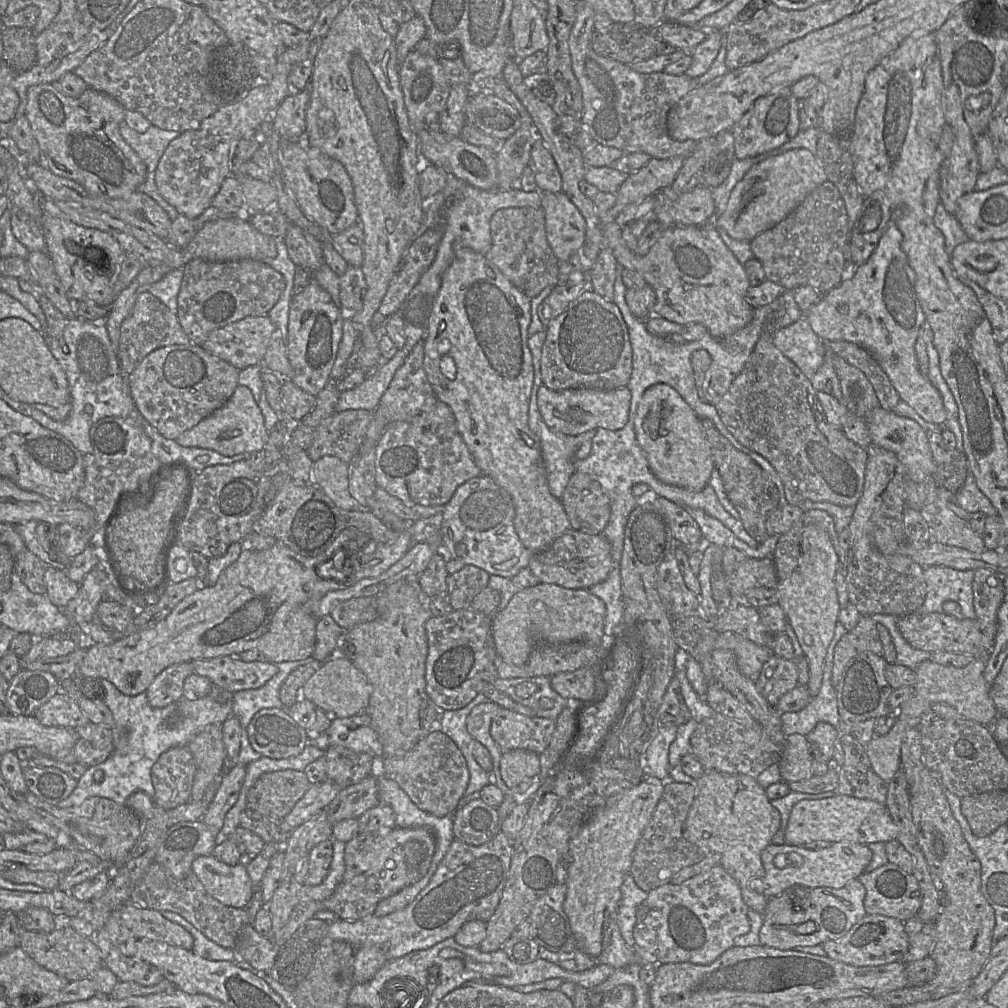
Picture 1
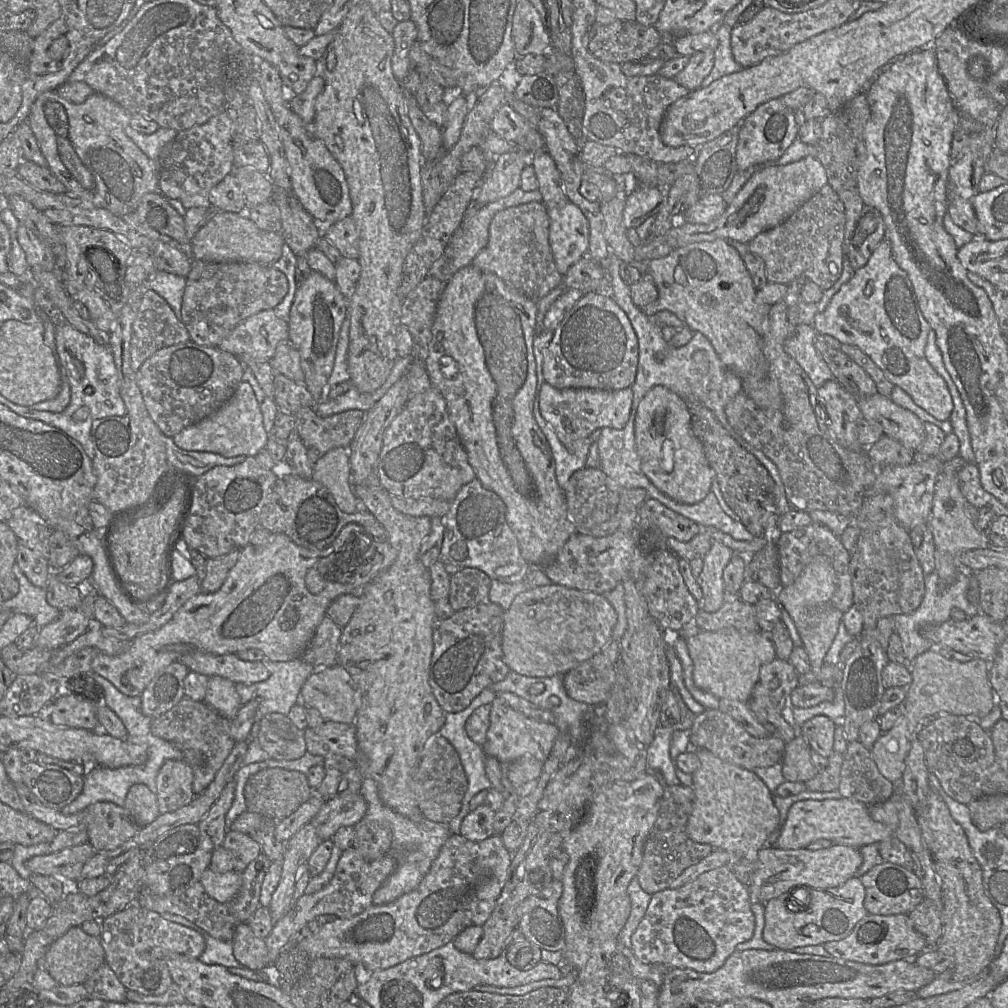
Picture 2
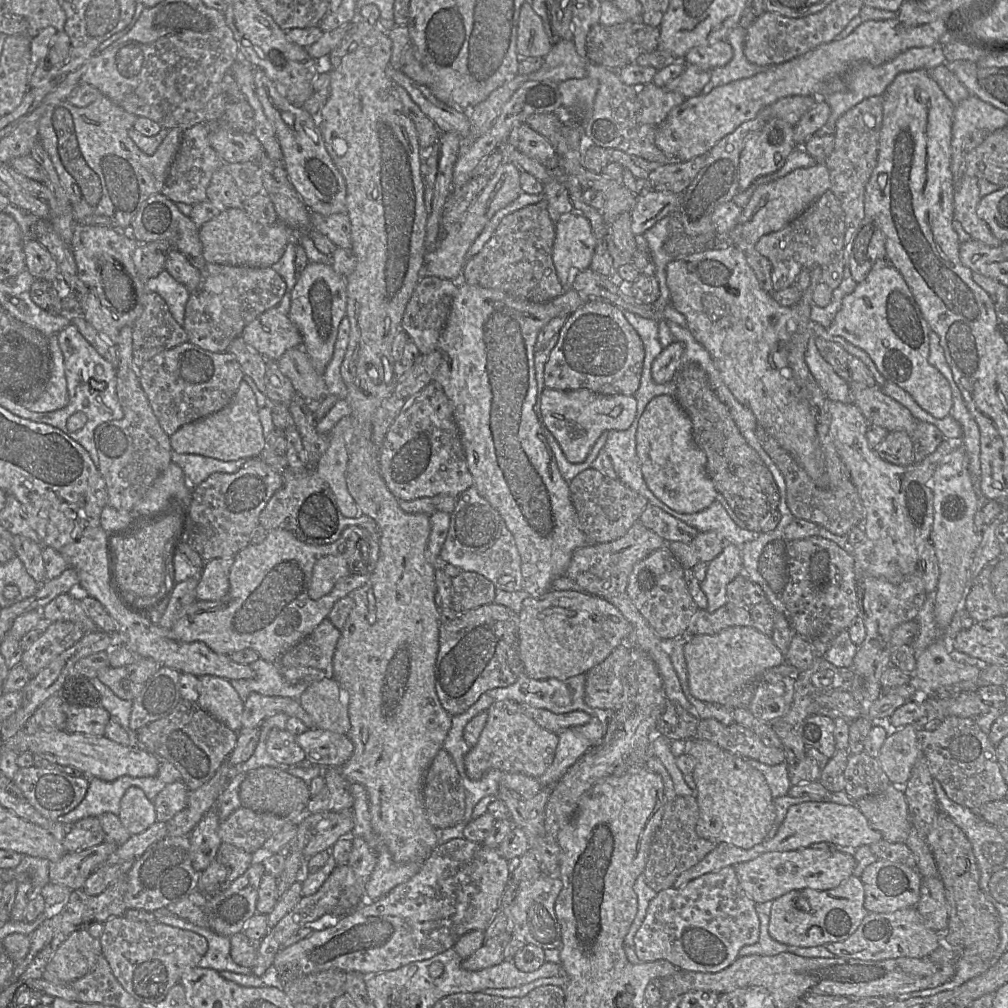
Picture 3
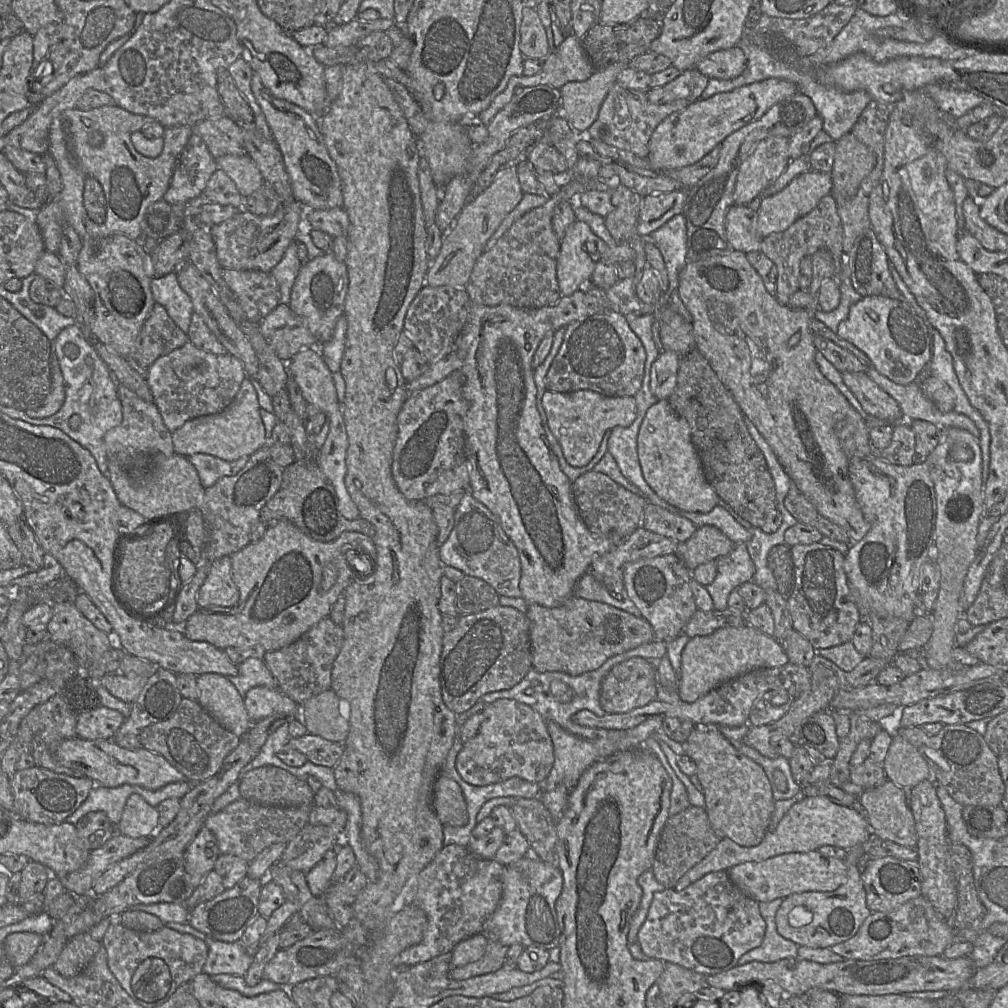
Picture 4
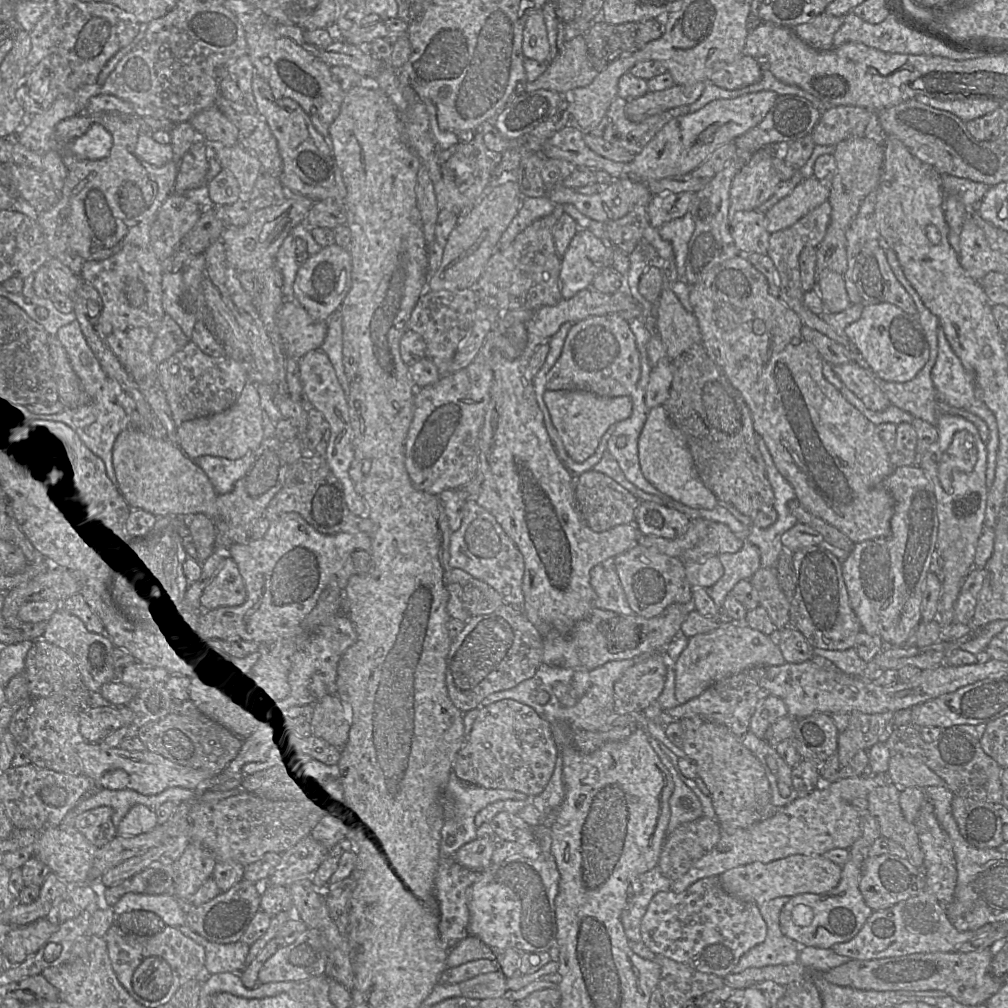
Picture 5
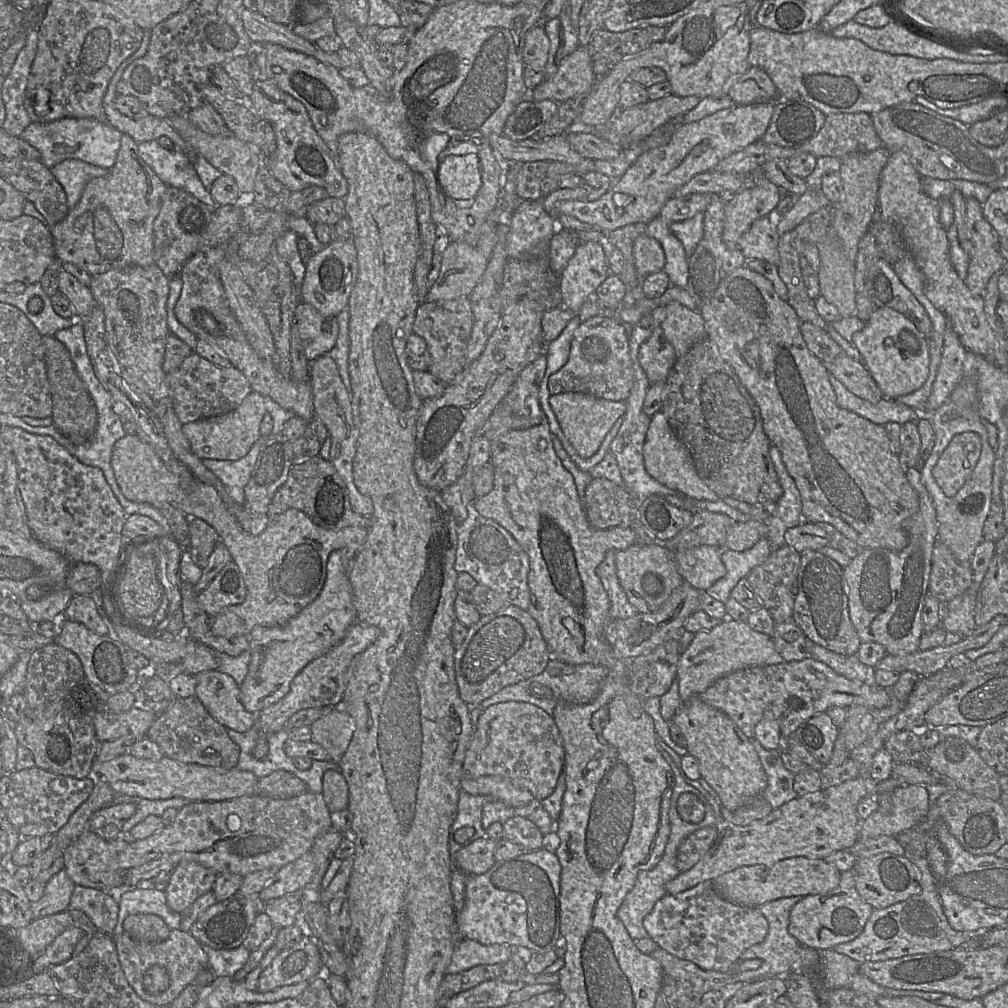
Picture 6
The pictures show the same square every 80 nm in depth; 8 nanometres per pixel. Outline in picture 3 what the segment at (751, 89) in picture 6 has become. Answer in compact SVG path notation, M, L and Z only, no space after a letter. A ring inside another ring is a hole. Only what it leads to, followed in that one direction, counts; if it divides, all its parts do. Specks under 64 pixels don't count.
M719 40L706 46L691 48L683 58L686 64L694 64L702 69L714 69L725 66L733 57L731 44Z

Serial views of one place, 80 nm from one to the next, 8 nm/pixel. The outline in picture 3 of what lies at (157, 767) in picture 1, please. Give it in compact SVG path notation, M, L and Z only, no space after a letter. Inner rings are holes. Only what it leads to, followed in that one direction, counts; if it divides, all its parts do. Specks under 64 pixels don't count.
M182 780L166 785L156 796L157 821L168 822L187 806L189 789Z

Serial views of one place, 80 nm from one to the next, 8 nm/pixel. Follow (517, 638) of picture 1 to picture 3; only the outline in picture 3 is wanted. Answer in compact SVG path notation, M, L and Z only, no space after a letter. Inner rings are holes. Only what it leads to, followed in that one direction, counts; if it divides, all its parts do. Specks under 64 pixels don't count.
M551 590L540 597L524 599L519 617L519 654L524 674L535 680L568 678L586 674L604 661L619 645L626 643L633 627L623 614L602 597L574 590Z

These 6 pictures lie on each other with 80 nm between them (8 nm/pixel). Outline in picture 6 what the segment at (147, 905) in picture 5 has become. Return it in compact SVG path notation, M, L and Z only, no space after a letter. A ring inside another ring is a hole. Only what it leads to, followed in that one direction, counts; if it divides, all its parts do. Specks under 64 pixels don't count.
M128 887L118 893L118 918L113 935L124 933L123 922L131 914L155 914L161 917L170 930L179 929L181 913L172 911L163 889L153 887Z

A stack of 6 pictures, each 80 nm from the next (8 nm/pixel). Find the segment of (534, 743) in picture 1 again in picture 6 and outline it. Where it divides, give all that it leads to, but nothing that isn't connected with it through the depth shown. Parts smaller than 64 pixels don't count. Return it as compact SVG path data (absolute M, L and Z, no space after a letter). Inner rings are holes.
M508 701L484 709L475 725L472 739L465 753L461 779L500 776L513 785L526 789L538 801L550 796L564 768L564 748L559 730L552 716L525 702Z

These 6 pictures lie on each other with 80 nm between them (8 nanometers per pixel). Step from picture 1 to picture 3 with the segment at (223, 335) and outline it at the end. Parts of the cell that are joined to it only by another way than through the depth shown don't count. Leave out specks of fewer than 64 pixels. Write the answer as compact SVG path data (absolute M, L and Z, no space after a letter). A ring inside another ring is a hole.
M269 309L241 332L244 342L266 360L277 361L287 350L301 347L302 336L288 315Z

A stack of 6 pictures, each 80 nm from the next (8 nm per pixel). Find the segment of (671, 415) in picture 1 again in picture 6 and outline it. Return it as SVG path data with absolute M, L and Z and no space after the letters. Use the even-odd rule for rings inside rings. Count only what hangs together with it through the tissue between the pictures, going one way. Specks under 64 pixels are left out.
M661 410L650 418L643 446L643 457L647 473L661 484L678 491L680 497L708 501L720 499L699 477L689 451L678 439Z

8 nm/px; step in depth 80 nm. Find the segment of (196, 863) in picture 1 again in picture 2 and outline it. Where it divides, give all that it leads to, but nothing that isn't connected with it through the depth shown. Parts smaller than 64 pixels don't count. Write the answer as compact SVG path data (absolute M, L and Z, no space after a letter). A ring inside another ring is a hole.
M208 868L200 881L209 896L220 903L228 903L242 886L242 873L235 870L216 873Z

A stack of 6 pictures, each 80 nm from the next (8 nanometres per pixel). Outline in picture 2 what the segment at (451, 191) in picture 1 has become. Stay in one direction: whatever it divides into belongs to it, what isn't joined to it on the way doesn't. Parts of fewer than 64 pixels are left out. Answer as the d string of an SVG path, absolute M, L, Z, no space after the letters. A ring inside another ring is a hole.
M516 189L513 193L498 201L489 203L482 207L475 207L471 205L458 228L452 235L449 243L447 244L443 255L446 256L446 264L443 267L442 279L445 283L456 273L459 269L471 264L473 259L485 248L489 243L489 229L494 216L507 208L527 204L530 202L542 202L543 197L541 193L536 191L525 192L522 189Z

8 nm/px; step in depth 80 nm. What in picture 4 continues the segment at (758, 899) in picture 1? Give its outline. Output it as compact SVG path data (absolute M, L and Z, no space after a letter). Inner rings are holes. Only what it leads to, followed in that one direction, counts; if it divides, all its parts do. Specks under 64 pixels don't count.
M697 726L684 743L684 755L692 758L696 763L696 775L704 789L704 809L715 834L720 839L729 838L740 846L756 846L767 833L774 811L772 787L762 766L739 752L717 727Z

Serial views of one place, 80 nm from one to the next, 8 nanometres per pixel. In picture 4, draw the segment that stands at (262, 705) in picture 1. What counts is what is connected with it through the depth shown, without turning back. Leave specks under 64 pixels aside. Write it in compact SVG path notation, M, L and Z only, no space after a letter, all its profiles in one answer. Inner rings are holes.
M255 655L237 665L238 674L228 676L229 681L236 687L244 698L246 693L256 686L264 686L269 689L278 689L278 683L264 662L263 655Z

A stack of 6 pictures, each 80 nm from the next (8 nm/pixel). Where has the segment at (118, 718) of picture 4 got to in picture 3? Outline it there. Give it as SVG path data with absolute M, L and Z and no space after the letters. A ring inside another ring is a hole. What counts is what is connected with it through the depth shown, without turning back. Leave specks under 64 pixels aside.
M66 703L65 730L92 736L104 736L111 715L101 705L84 707Z

